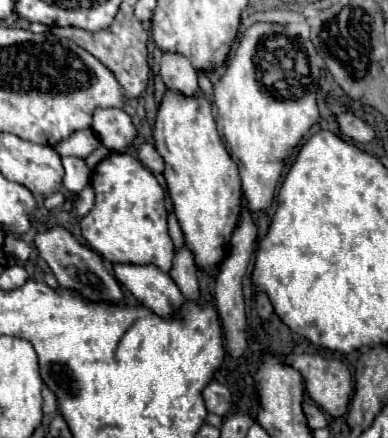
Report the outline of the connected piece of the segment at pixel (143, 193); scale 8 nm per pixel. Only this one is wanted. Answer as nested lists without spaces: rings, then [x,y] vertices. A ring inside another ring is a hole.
[[[111,153],[95,167],[91,179],[95,187],[95,207],[81,219],[81,233],[91,249],[113,265],[155,265],[163,273],[169,273],[175,249],[167,233],[165,191],[151,171],[129,153]]]

